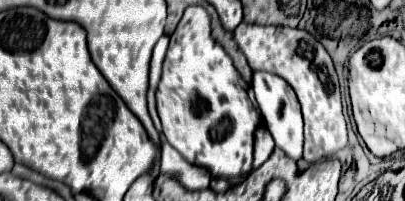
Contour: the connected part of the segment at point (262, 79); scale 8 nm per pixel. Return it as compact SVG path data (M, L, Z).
M255 71L251 85L255 91L255 99L259 103L261 115L265 119L265 125L275 139L275 145L279 149L283 149L291 159L301 159L301 153L303 153L303 117L301 117L301 107L299 107L297 95L291 89L291 85L285 79L281 79L279 75L273 75L267 71Z

